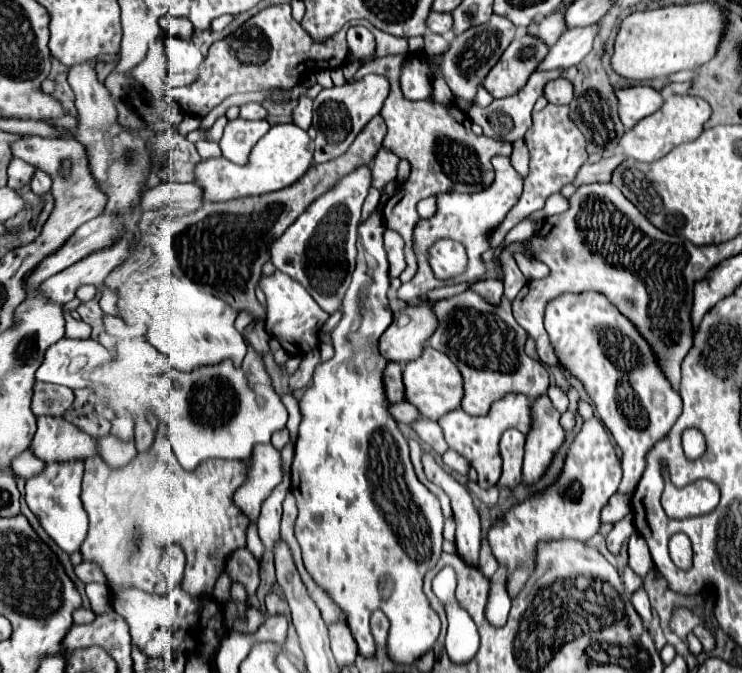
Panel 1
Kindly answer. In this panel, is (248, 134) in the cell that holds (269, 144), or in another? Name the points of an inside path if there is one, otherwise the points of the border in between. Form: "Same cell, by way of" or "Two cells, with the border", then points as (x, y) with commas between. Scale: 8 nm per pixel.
Two cells, with the border (222, 156), (238, 165), (245, 165), (248, 162), (254, 145), (268, 133), (271, 126)

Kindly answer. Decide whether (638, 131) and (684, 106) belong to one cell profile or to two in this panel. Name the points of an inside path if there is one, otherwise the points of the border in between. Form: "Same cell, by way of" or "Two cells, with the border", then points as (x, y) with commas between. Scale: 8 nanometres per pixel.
Same cell, by way of (665, 124)

